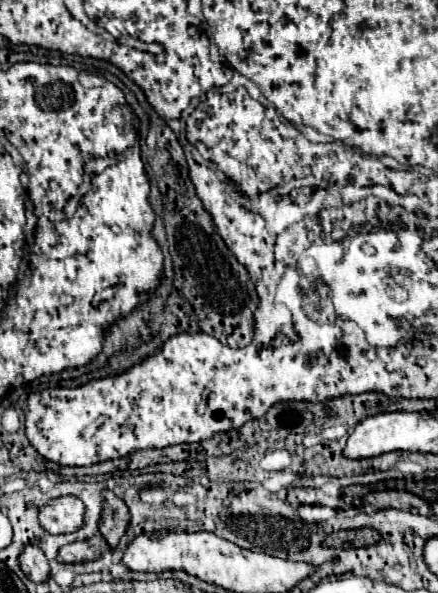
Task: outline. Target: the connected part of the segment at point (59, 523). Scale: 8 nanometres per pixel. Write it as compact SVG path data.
M75 496L57 498L55 502L41 508L41 526L49 534L71 534L85 524L85 506Z

